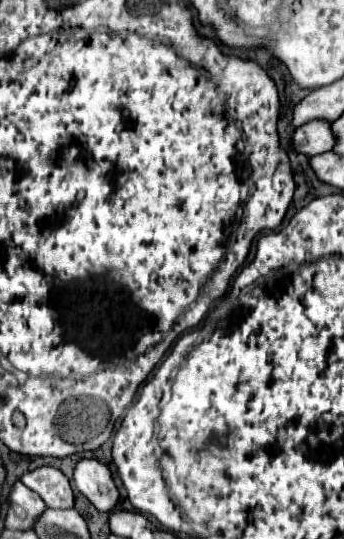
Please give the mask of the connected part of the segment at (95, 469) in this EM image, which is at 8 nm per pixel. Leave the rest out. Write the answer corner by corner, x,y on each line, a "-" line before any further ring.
81,458
75,464
75,472
73,472
73,480
77,490
89,498
89,502
101,510
113,510
117,500
119,500
119,492
113,484
111,472
105,464
101,464
95,458

